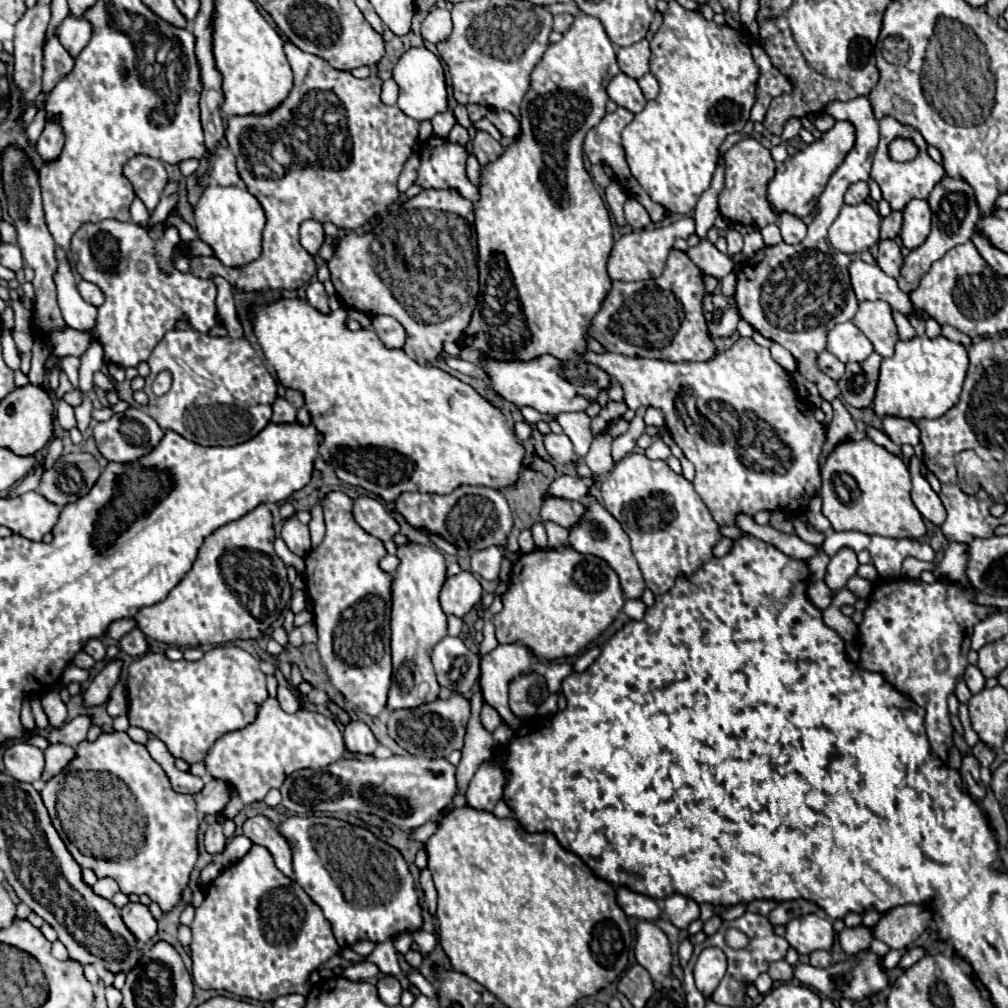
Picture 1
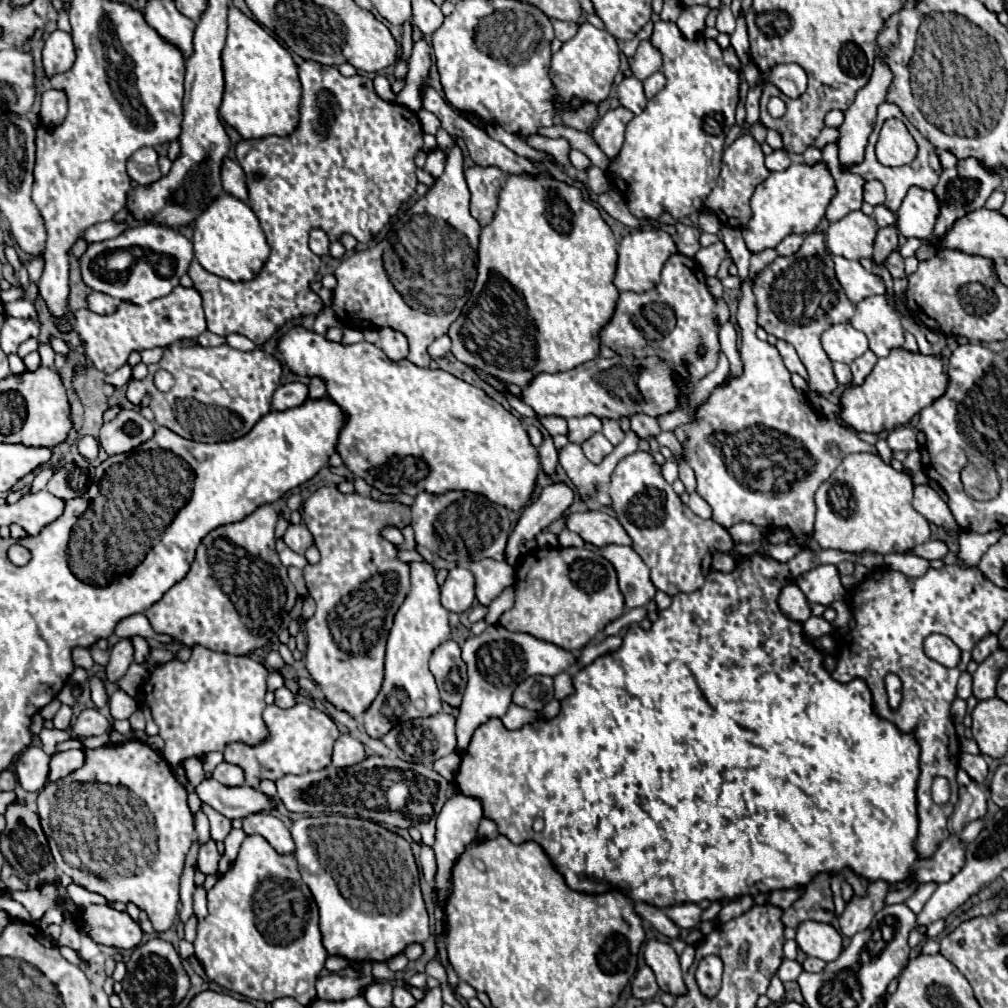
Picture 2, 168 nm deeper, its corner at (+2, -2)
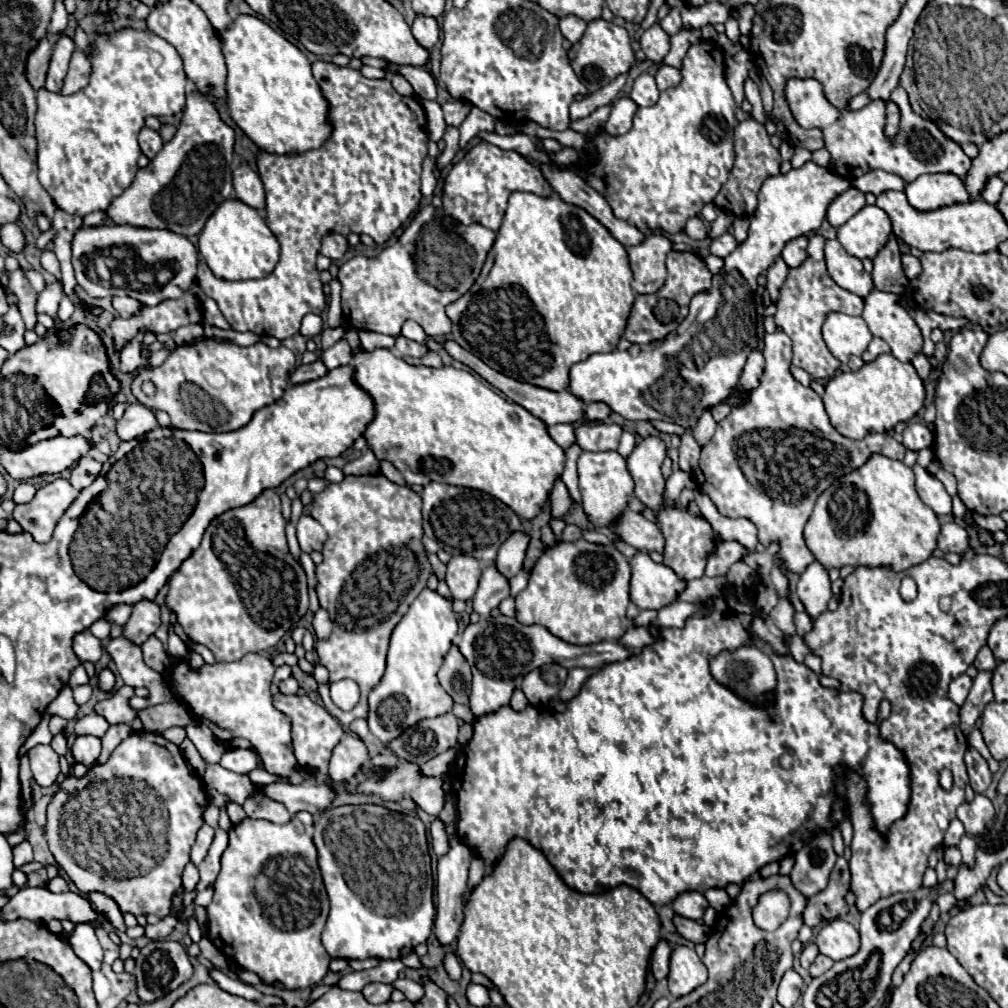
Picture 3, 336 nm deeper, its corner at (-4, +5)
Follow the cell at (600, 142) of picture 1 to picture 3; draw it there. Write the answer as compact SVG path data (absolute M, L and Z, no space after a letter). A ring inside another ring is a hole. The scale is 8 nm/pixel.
M620 97L612 103L612 111L610 111L610 117L606 121L606 127L604 131L612 137L618 137L618 135L624 135L632 129L632 117L636 113L638 105L630 99L630 97Z

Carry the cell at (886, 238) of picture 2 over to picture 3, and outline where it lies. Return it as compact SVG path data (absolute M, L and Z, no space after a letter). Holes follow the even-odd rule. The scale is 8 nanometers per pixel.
M894 235L888 237L888 243L880 249L880 253L874 257L874 269L872 279L876 289L890 291L890 293L904 293L908 287L908 279L902 271L900 263L900 249Z

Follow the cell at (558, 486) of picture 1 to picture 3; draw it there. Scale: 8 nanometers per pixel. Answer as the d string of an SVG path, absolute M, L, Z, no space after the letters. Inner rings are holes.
M514 531L500 547L496 557L496 567L504 577L514 577L522 569L522 561L530 543L528 531Z

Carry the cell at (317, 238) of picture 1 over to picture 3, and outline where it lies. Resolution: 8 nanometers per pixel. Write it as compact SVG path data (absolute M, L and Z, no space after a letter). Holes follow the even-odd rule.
M326 233L322 237L322 249L320 253L330 257L330 259L340 259L348 249L348 243L346 243L346 237L338 235L338 233Z

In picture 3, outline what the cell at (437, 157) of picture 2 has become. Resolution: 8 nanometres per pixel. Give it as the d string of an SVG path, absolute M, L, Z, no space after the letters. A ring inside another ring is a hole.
M427 156L422 163L421 173L421 193L423 196L431 196L437 185L437 180L433 174L434 160Z

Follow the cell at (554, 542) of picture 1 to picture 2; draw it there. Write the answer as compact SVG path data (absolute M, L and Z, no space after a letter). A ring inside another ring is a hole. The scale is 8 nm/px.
M562 530L560 536L558 536L558 540L560 540L560 546L584 546L584 544L586 544L586 542L584 542L576 532L572 532L572 530Z

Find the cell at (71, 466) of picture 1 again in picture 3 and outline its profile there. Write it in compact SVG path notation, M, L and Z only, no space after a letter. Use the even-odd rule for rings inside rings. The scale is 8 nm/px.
M84 455L72 469L70 469L70 483L76 489L84 489L88 487L100 473L100 463L96 459L92 459L90 455Z

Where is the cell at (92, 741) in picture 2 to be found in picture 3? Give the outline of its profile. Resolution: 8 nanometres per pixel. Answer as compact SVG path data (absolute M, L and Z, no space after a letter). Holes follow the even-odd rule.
M96 713L92 715L86 715L81 719L78 719L74 732L77 736L94 735L94 737L104 737L104 733L108 731L108 721Z

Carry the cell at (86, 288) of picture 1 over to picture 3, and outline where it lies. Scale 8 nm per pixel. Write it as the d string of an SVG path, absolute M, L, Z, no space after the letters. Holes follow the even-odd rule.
M112 297L112 305L118 311L118 315L122 315L122 317L130 317L130 315L134 315L142 307L132 297Z

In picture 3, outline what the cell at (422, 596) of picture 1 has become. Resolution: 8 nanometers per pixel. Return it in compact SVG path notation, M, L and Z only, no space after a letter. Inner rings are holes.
M424 589L410 605L408 613L392 631L388 663L382 681L368 695L368 727L382 741L388 743L396 739L406 727L422 721L426 717L438 717L452 709L452 697L438 683L438 667L448 653L452 639L458 633L458 623L452 611L450 599L442 597L438 591Z

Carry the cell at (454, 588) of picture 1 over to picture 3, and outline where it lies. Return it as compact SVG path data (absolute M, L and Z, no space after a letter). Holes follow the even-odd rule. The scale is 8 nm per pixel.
M458 555L448 561L446 583L450 587L452 599L468 601L474 597L480 579L480 563L470 555Z

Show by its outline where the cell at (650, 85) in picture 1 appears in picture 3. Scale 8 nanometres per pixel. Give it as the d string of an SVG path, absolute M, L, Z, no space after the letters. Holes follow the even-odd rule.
M662 65L662 67L656 71L654 79L656 79L658 89L660 89L660 91L664 91L664 89L668 89L668 87L678 85L678 83L680 83L680 79L682 79L682 75L680 75L680 71L678 71L676 67Z

